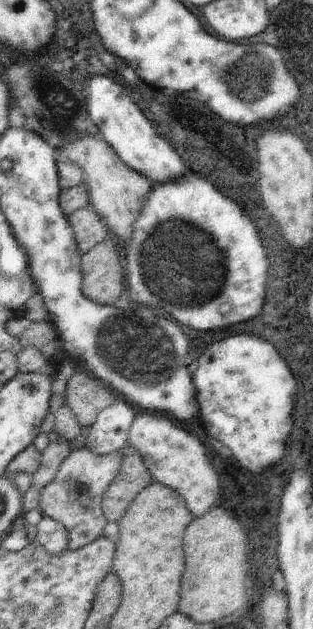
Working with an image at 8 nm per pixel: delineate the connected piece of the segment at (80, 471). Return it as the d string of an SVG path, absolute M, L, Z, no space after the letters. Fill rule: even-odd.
M83 446L78 451L68 454L52 483L42 489L39 509L44 516L50 516L66 527L67 549L80 549L102 536L102 531L108 524L102 509L103 495L118 475L123 459L122 450L113 451L108 455L98 455Z

